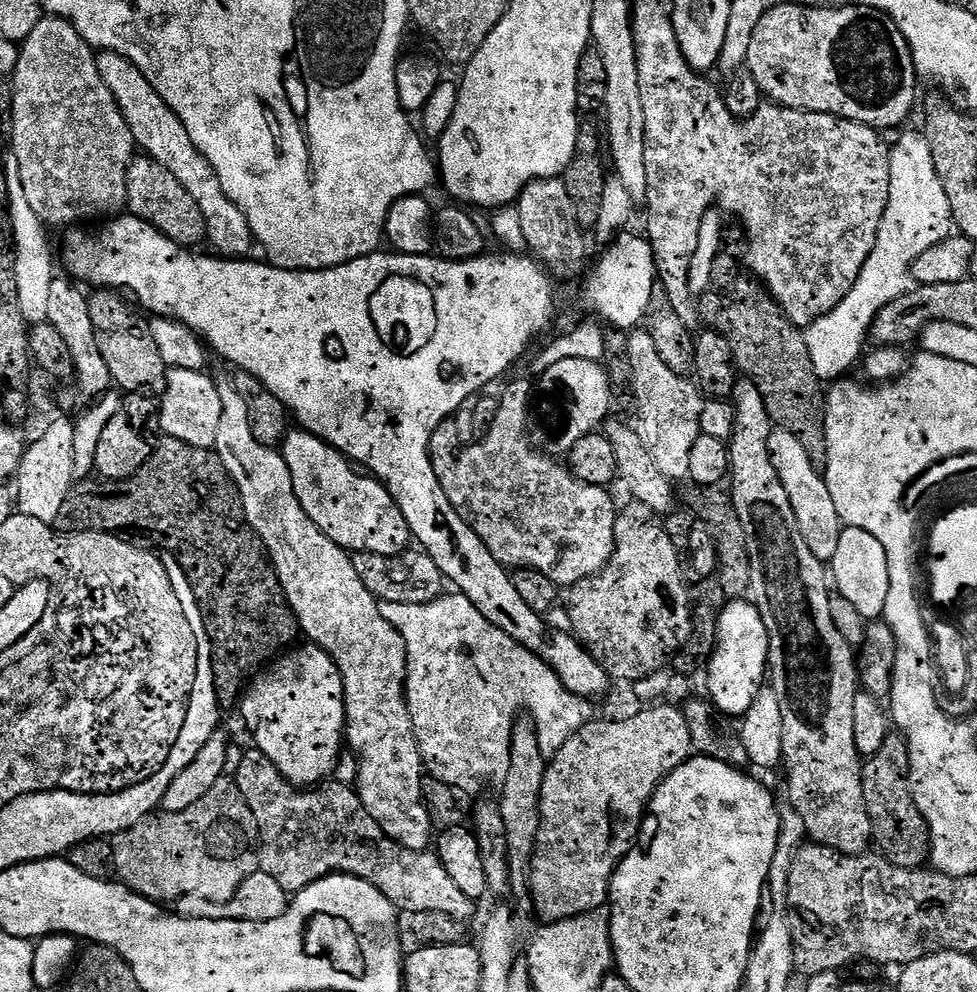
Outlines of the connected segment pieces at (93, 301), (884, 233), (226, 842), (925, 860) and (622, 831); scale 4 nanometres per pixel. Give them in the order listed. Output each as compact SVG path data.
M96 290L88 296L90 322L94 322L94 338L98 342L103 367L106 372L108 368L112 375L112 380L116 383L113 385L125 393L167 393L170 369L162 362L162 353L158 351L158 342L154 342L149 317L127 302L129 303L116 290Z
M916 131L902 137L896 145L893 143L890 151L890 198L886 202L886 214L880 223L874 250L870 258L866 258L866 266L862 266L862 274L858 274L858 282L854 282L850 294L846 294L830 314L818 318L804 332L810 362L814 362L814 374L818 374L822 382L836 380L846 375L855 364L857 367L878 310L913 287L914 262L922 258L926 250L949 239L954 232L950 198L946 198L946 190L942 190L938 170L934 170L930 141Z
M231 775L221 776L214 786L194 806L181 812L157 811L155 814L138 821L124 832L111 837L114 850L116 876L127 888L145 896L147 900L168 902L180 900L183 896L197 896L212 904L231 905L234 894L250 878L250 874L260 871L260 827Z
M903 735L888 736L872 757L863 761L862 794L872 823L871 839L876 840L885 860L903 868L922 868L929 863L932 835L928 820L918 810L910 786L910 750Z
M666 702L657 703L655 706L645 707L636 718L622 722L608 721L596 718L596 721L585 722L580 729L550 757L544 769L542 778L542 794L540 795L540 829L536 839L536 852L532 855L532 870L530 873L530 897L536 903L536 912L541 916L541 921L555 922L569 920L575 916L581 916L587 912L599 912L609 903L612 891L612 875L616 868L624 860L624 855L636 843L640 835L640 827L644 825L644 817L648 811L648 805L652 802L652 796L658 790L658 786L678 766L685 764L693 755L692 739L690 738L690 726L686 722L683 711L679 707L671 708Z

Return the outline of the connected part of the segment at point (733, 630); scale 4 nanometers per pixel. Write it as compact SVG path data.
M744 598L725 603L714 641L712 665L706 668L709 697L725 716L743 717L766 684L768 672L768 627L760 609Z

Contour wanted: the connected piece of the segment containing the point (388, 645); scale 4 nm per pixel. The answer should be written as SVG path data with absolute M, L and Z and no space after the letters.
M231 379L215 381L215 395L222 402L222 418L218 422L218 438L214 451L220 455L226 470L238 486L246 510L246 518L252 529L262 538L272 565L294 610L299 631L309 636L315 647L324 651L336 663L344 683L344 723L346 744L360 755L358 759L358 791L360 800L370 810L370 818L382 826L382 830L394 842L419 852L429 851L434 833L434 821L424 804L426 769L420 759L420 747L414 734L408 700L404 697L404 680L408 676L408 655L402 634L386 618L382 618L381 601L372 597L370 590L362 586L362 578L354 571L352 557L343 548L331 541L310 520L302 503L295 496L294 482L283 455L276 448L267 448L254 438L250 430L248 404L238 394Z

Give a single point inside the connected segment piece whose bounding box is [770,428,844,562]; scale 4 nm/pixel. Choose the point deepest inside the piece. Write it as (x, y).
(817, 515)

